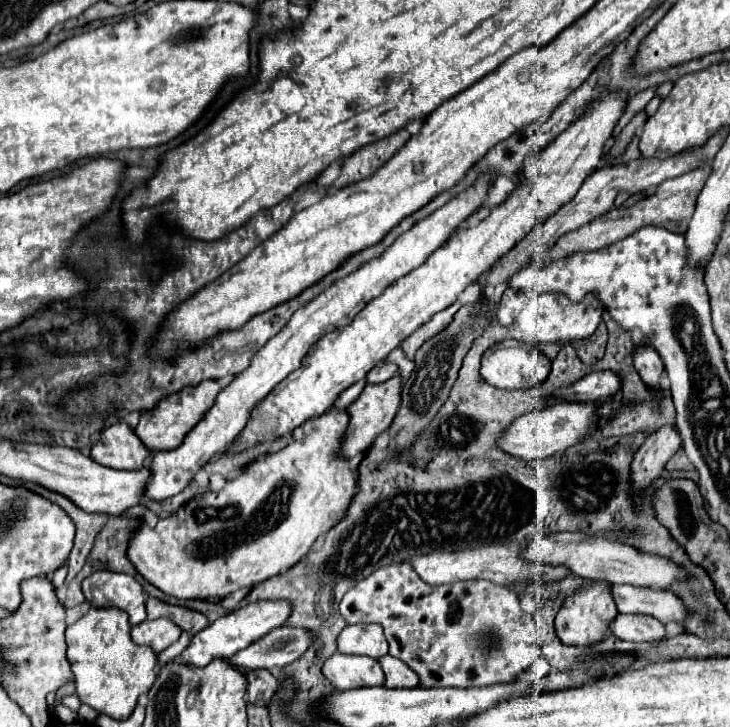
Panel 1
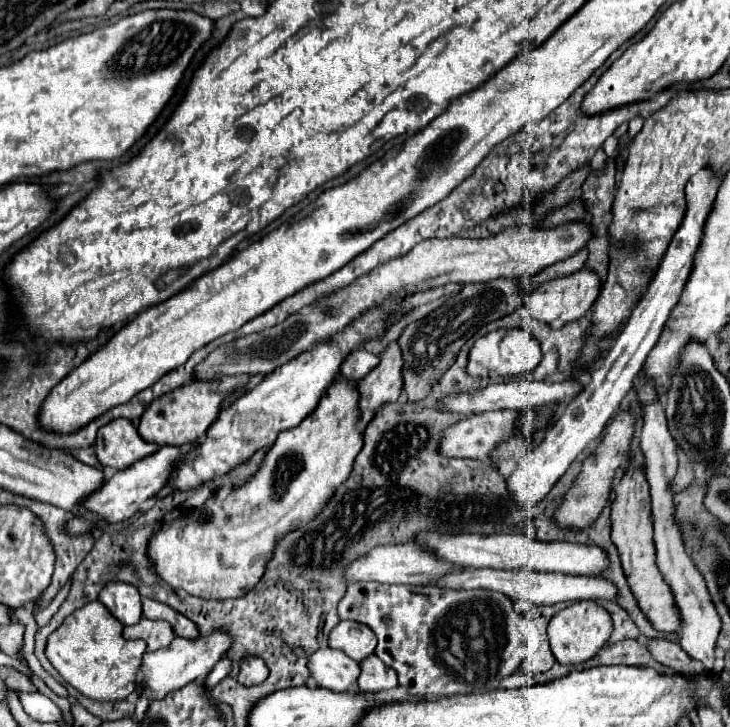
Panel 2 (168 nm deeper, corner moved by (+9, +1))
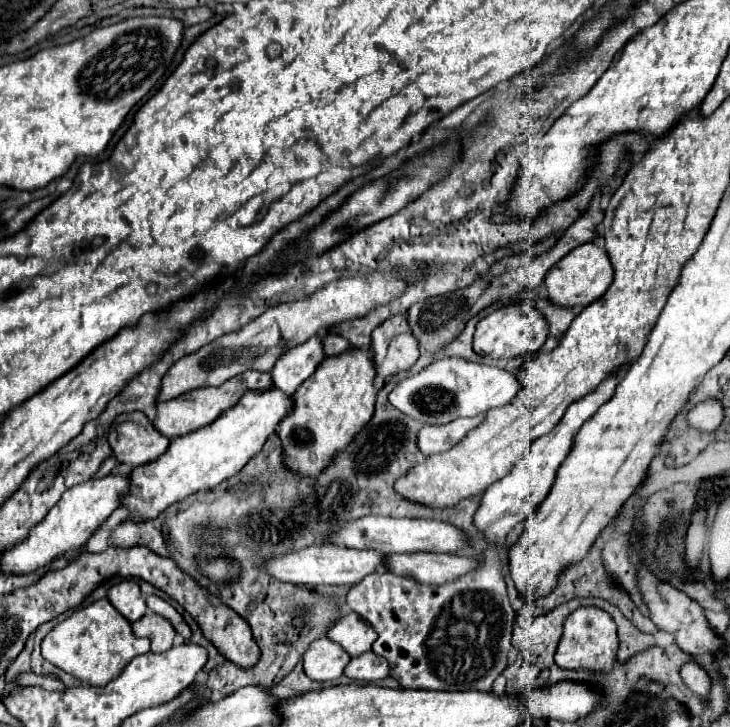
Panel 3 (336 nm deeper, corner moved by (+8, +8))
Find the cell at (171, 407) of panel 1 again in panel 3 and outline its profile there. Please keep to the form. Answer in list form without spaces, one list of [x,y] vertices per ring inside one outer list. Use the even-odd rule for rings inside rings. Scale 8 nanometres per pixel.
[[[249,370],[249,372],[243,372],[231,380],[227,380],[225,384],[217,386],[217,388],[197,388],[197,390],[191,390],[191,392],[185,392],[173,400],[167,400],[167,402],[159,402],[157,404],[157,416],[153,420],[155,428],[167,436],[167,438],[179,438],[179,436],[185,436],[189,432],[195,432],[207,424],[211,424],[221,412],[225,412],[227,408],[235,406],[237,400],[247,392],[247,390],[265,390],[271,386],[271,376],[269,374],[263,374],[263,372],[255,372],[255,370]]]

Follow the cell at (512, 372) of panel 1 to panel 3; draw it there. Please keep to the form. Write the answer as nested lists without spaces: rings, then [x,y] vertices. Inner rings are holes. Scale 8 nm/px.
[[[523,300],[519,304],[499,308],[487,318],[483,318],[477,324],[477,330],[473,336],[473,350],[475,354],[483,352],[485,356],[491,356],[491,358],[517,358],[525,354],[535,354],[545,344],[547,334],[549,334],[549,328],[545,318],[527,300]]]

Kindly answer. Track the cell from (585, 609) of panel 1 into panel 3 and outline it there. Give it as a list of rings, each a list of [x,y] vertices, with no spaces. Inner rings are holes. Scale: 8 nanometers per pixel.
[[[581,606],[567,616],[563,622],[563,634],[555,652],[555,662],[561,668],[587,668],[587,670],[609,670],[615,662],[619,642],[613,618],[597,606]]]

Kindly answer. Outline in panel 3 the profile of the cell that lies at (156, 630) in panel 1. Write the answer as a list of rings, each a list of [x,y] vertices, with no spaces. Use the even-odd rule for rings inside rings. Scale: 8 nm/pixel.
[[[147,612],[141,620],[137,620],[133,624],[133,632],[137,636],[147,636],[151,640],[151,652],[165,652],[171,648],[173,638],[175,638],[175,630],[171,626],[171,622],[167,622],[165,618],[159,618],[157,614]]]

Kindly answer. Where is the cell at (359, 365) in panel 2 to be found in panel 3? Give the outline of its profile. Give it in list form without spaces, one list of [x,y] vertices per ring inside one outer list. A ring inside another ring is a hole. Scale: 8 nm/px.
[[[325,336],[323,340],[325,340],[325,352],[327,352],[327,356],[341,356],[343,352],[347,352],[347,350],[353,348],[353,344],[347,342],[341,336]]]

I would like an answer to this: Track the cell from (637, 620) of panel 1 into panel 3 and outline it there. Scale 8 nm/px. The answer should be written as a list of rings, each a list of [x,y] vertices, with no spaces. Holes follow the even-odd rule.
[[[691,658],[689,662],[685,662],[681,666],[681,680],[683,684],[699,698],[709,698],[711,692],[711,678],[709,674],[699,666],[699,662],[695,658]]]

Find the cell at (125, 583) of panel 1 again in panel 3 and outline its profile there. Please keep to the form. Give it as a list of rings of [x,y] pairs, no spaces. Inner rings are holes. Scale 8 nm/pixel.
[[[121,580],[119,584],[111,586],[107,598],[129,622],[139,620],[147,612],[145,598],[135,580]]]

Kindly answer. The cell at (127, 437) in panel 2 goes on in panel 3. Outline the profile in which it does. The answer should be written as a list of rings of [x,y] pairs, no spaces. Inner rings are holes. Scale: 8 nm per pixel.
[[[143,412],[119,414],[109,428],[109,446],[117,462],[139,466],[153,462],[169,446]]]

